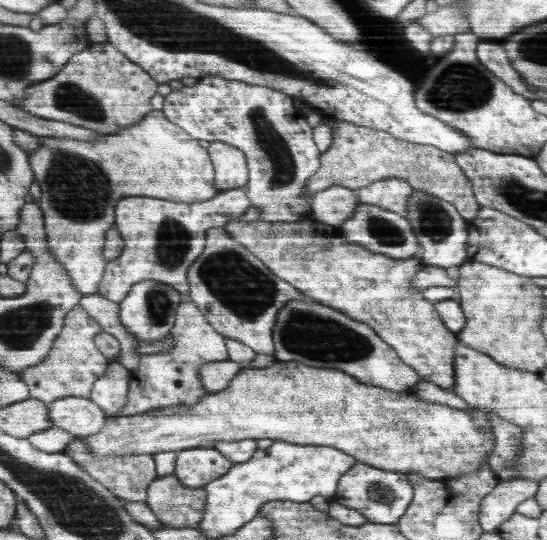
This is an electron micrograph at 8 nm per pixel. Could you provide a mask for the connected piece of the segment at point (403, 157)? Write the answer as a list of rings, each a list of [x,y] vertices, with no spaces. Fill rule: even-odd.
[[[324,117],[321,124],[332,126],[334,133],[331,146],[322,152],[319,170],[309,180],[310,192],[307,194],[322,192],[333,186],[357,190],[375,181],[395,176],[405,179],[413,191],[429,192],[432,196],[451,203],[466,221],[474,219],[483,207],[477,201],[470,178],[466,176],[466,172],[450,152],[433,145],[399,140],[398,137],[391,136],[391,133],[346,121]]]

